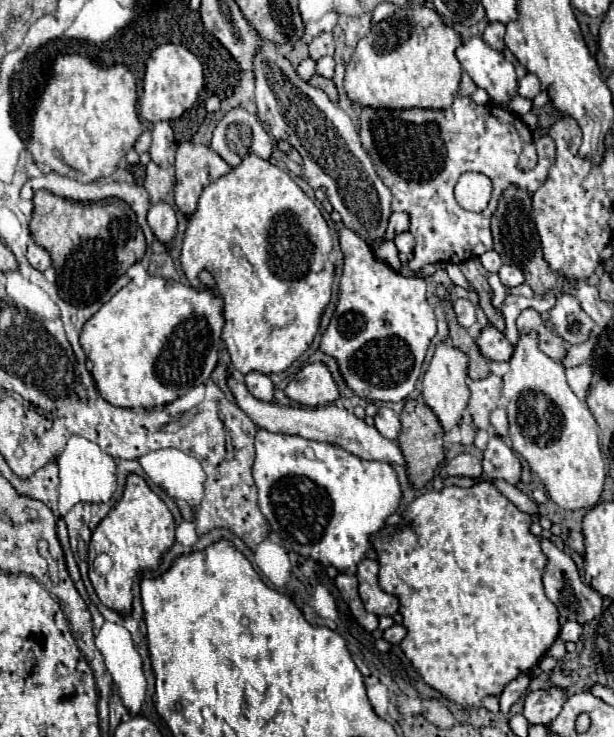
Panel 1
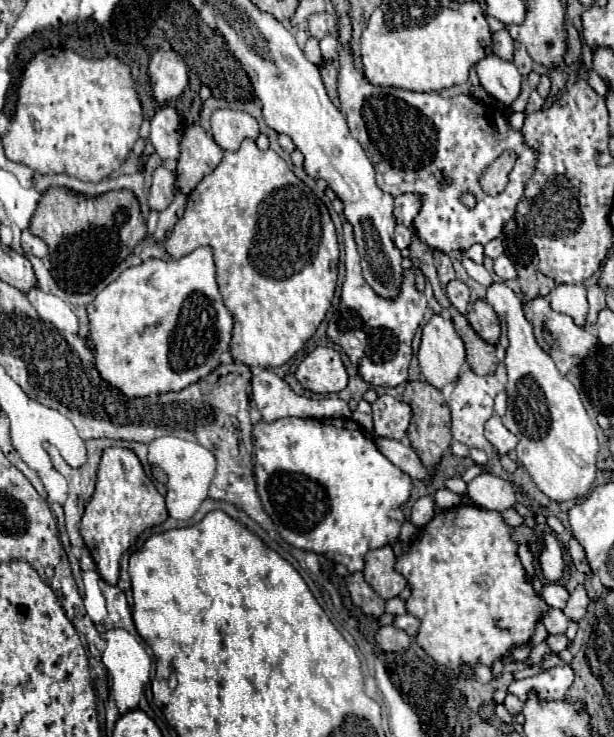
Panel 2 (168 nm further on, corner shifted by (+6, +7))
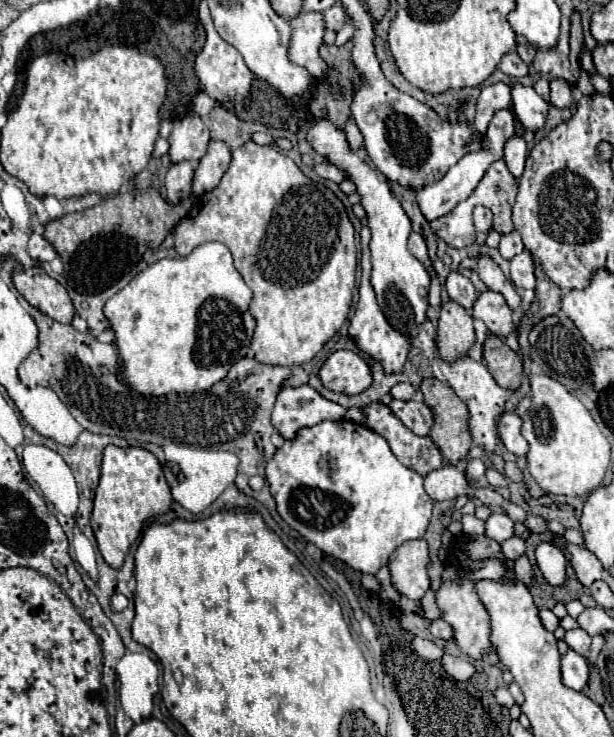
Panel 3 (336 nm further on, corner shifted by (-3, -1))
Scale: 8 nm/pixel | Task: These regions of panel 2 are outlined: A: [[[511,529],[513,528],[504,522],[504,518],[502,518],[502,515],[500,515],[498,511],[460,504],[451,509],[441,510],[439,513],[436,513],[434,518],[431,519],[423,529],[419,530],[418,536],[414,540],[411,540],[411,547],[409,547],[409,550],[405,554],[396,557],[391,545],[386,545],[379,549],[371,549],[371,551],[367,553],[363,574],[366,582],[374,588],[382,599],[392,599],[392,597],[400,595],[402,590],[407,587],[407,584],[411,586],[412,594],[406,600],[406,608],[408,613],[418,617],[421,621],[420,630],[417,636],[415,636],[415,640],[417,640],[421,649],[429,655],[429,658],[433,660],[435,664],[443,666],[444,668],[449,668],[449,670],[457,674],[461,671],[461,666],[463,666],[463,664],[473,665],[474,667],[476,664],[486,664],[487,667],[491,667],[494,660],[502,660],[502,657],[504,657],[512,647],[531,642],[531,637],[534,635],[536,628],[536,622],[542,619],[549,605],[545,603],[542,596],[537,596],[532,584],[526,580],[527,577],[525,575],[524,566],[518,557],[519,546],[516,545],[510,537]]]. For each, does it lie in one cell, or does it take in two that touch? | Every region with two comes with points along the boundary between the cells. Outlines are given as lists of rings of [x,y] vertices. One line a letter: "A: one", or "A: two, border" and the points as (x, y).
A: two, border (397, 557), (394, 567), (407, 583)

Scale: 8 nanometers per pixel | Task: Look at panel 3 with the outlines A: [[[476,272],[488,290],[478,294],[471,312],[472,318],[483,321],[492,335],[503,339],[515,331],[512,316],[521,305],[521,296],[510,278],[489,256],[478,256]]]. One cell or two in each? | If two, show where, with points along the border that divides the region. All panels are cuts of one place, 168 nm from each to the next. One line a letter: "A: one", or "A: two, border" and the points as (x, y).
A: two, border (488, 290), (498, 292), (512, 312)

